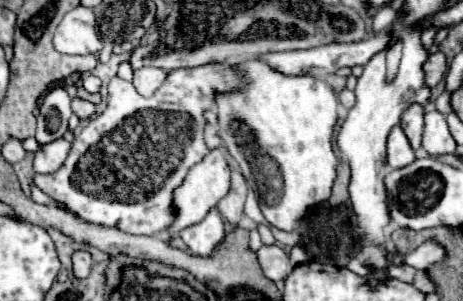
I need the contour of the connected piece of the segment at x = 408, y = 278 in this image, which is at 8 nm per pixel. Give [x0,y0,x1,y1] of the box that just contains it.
[390,265,416,283]

